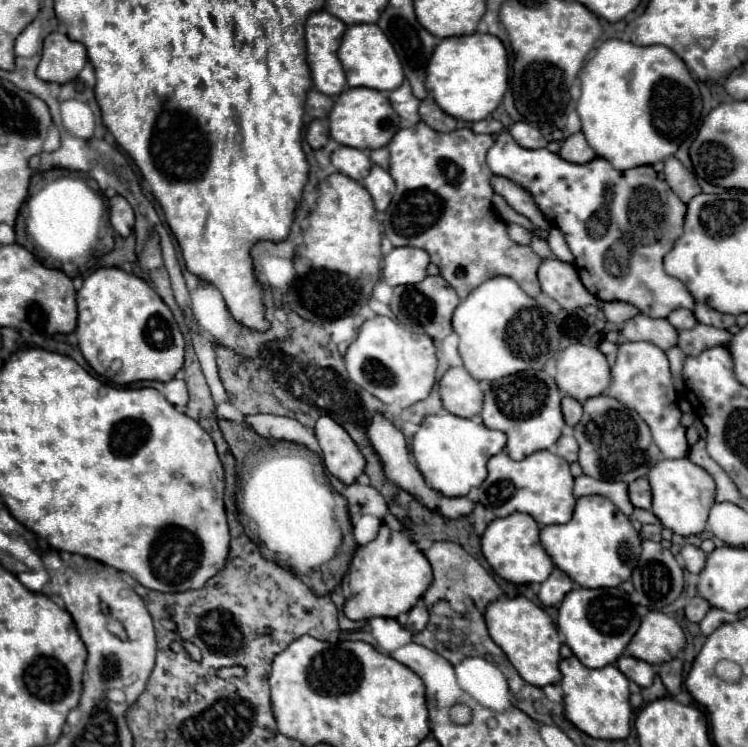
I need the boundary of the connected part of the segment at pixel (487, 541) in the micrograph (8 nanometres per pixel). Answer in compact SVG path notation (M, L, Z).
M513 512L505 518L495 518L481 536L481 552L495 570L495 574L513 584L541 584L549 576L549 570L553 570L551 558L539 544L539 524L523 512Z

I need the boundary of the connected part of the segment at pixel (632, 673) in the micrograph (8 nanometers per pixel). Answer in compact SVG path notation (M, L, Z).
M621 656L621 658L617 660L617 668L619 668L629 680L633 680L633 682L639 684L639 686L651 686L653 676L655 676L651 664L641 662L641 660L633 658L633 656Z

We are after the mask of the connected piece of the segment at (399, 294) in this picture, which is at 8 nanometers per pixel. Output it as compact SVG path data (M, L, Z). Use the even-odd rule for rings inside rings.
M427 276L423 282L413 286L397 286L391 298L391 310L399 324L407 326L413 332L423 332L435 340L443 340L453 332L451 316L457 304L459 304L459 298L455 290L449 286L449 282L445 282L443 276Z

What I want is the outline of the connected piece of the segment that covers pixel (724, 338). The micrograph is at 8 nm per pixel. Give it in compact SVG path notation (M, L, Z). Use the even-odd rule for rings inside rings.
M695 324L695 328L691 330L679 330L679 340L677 346L687 354L699 354L701 350L709 348L709 346L727 346L731 334L727 330L715 328L715 326L707 326L707 324Z

